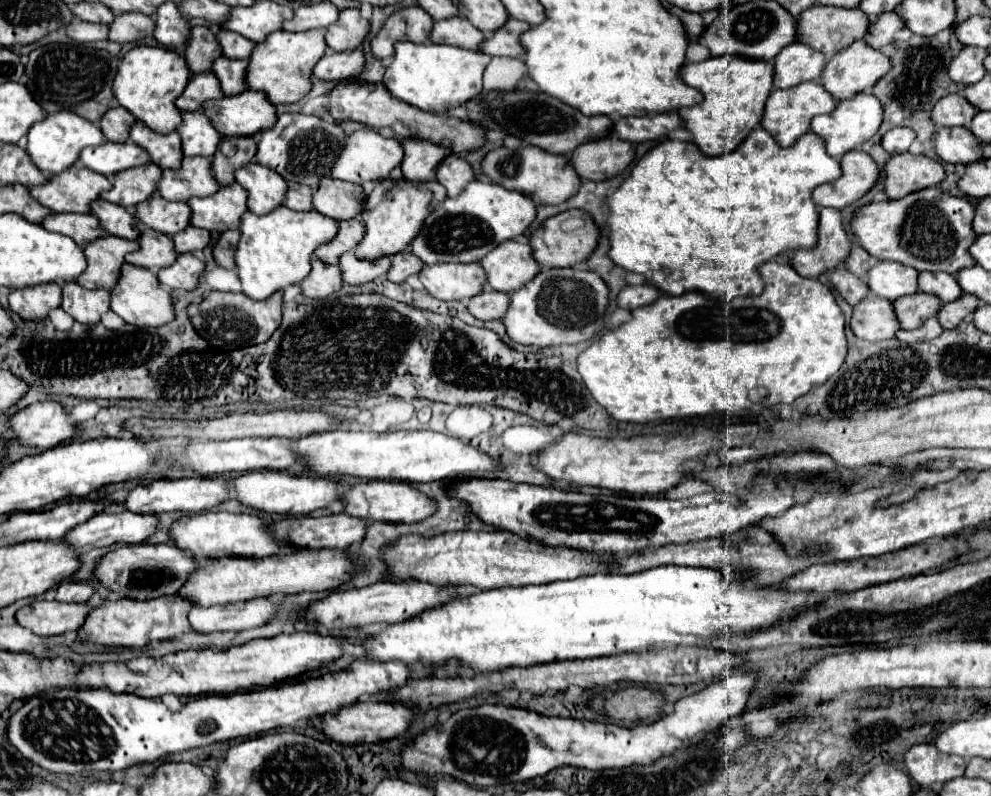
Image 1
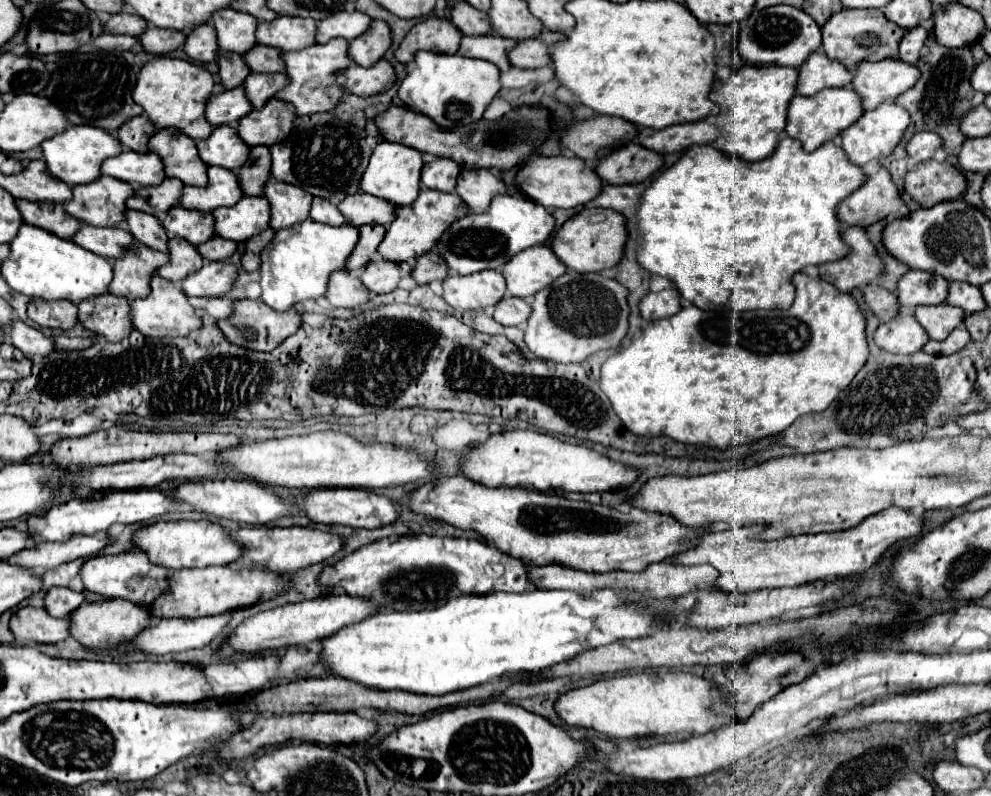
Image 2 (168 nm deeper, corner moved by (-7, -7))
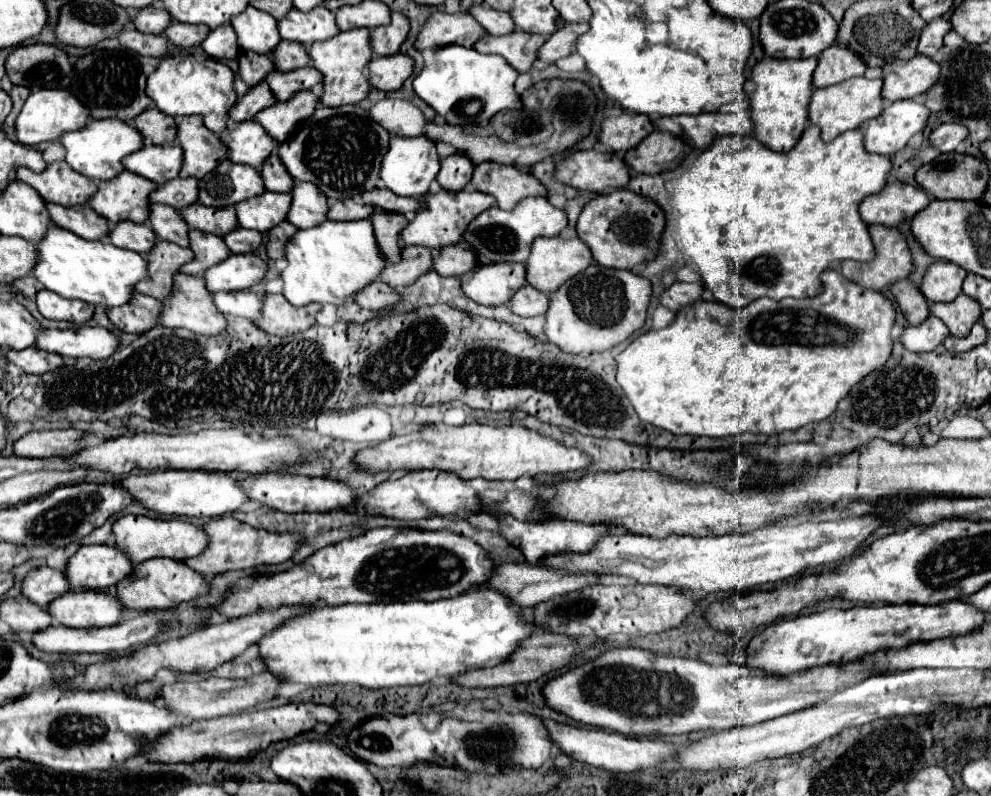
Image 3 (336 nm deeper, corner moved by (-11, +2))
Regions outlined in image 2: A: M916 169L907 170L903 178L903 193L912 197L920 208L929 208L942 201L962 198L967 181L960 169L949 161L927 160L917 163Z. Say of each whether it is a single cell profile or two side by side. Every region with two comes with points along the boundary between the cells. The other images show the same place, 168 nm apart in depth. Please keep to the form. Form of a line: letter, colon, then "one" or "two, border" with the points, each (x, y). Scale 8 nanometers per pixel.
A: one

